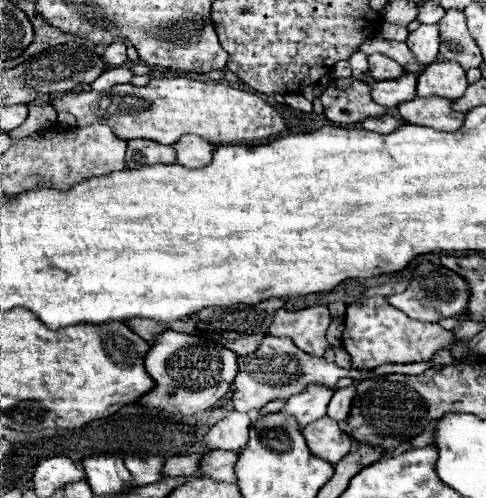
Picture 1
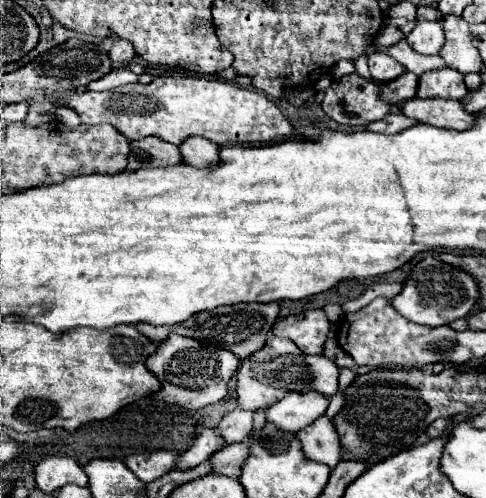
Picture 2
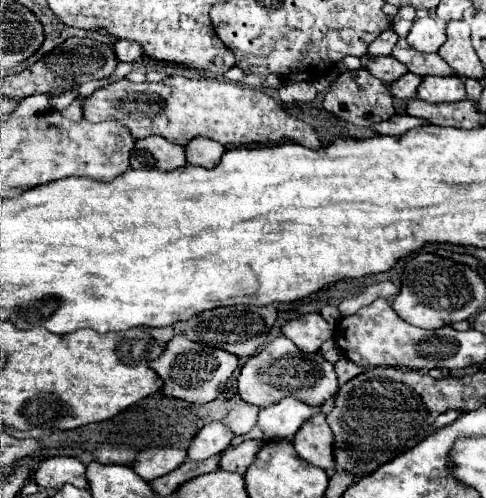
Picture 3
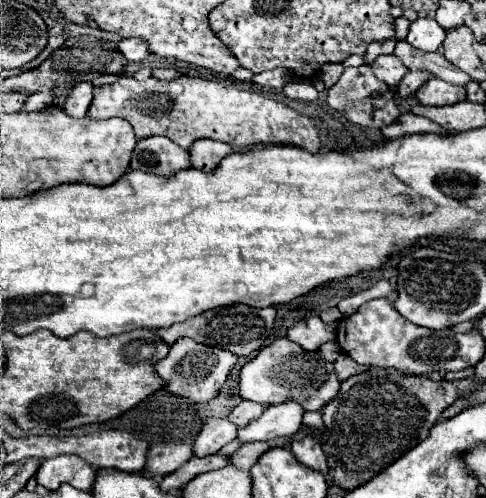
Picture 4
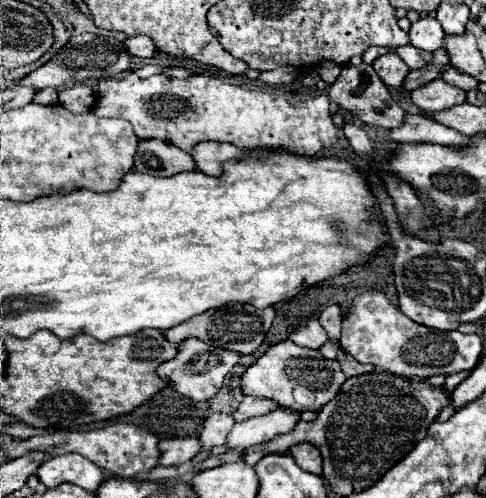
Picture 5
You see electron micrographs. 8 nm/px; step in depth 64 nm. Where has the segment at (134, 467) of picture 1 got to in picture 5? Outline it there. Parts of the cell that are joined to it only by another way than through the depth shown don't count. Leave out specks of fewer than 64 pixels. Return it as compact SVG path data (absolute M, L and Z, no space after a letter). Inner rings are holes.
M168 438L160 442L160 464L172 466L194 458L202 450L200 438Z

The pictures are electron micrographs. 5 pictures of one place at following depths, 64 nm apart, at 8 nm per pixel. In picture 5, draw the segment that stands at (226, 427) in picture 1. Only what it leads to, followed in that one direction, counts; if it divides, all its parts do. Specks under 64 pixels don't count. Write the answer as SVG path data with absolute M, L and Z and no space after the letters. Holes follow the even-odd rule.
M244 396L238 410L234 412L234 418L236 418L236 422L242 422L242 420L248 420L252 416L264 416L264 414L276 410L276 408L280 408L280 406L274 400L264 400L264 398L256 398L256 396Z

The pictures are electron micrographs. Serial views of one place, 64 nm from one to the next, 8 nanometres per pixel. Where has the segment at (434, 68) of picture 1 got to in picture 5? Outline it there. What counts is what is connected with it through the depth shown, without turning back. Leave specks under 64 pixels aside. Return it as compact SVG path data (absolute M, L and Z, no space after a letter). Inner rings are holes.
M442 78L432 80L426 86L420 86L416 90L410 92L412 102L426 114L436 114L436 112L444 112L448 108L454 108L456 104L464 104L466 102L466 92L450 86L448 82L444 82Z

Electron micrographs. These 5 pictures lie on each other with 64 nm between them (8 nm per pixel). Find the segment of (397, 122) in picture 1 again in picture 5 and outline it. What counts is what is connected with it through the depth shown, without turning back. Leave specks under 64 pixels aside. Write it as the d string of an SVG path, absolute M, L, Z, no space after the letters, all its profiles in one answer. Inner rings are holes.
M408 114L406 122L390 132L392 140L404 142L404 144L440 144L446 148L456 148L464 150L470 144L470 138L464 136L462 132L456 132L436 120L430 120L426 114Z

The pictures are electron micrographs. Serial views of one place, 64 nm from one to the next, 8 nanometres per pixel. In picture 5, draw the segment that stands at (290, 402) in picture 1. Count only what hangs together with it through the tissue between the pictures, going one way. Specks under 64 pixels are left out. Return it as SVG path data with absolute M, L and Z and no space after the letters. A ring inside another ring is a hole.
M278 408L268 412L266 416L260 418L250 418L246 422L240 422L232 428L228 434L228 440L224 446L236 450L236 448L250 448L254 444L262 444L272 440L278 434L288 432L296 422L300 420L300 414Z

